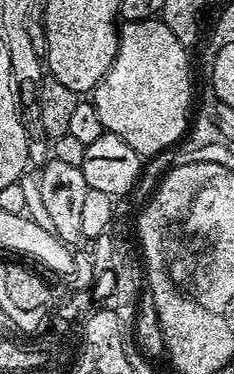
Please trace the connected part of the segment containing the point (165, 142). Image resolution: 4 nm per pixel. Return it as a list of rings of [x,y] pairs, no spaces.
[[[160,18],[132,20],[121,25],[118,33],[116,58],[104,74],[104,78],[92,93],[92,103],[96,114],[100,114],[103,129],[128,142],[132,150],[143,158],[157,156],[159,152],[173,149],[187,135],[190,116],[190,60],[186,57],[187,45],[182,44],[168,30]]]

